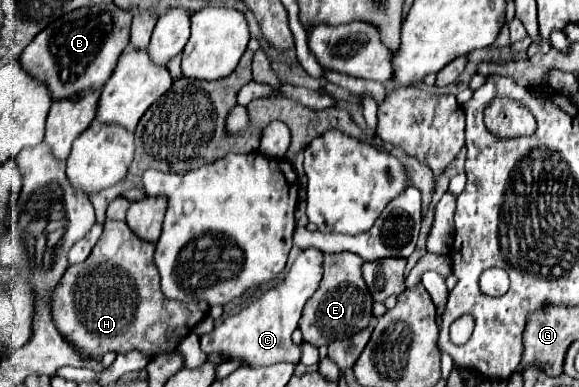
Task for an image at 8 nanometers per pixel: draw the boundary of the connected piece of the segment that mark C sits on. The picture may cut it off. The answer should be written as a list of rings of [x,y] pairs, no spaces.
[[[310,247],[298,255],[286,279],[264,293],[258,301],[242,309],[238,315],[224,319],[214,331],[200,337],[200,347],[204,353],[218,353],[230,361],[240,361],[242,367],[274,365],[280,361],[298,363],[300,349],[292,343],[292,333],[298,327],[304,303],[316,291],[322,279],[322,251]]]

